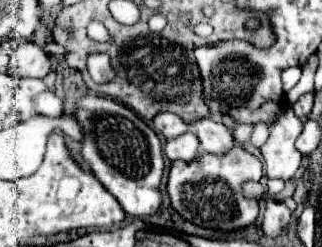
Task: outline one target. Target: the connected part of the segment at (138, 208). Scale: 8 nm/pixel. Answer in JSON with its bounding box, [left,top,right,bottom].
[75,93,165,219]

